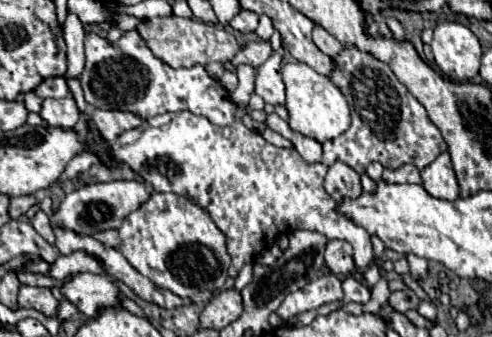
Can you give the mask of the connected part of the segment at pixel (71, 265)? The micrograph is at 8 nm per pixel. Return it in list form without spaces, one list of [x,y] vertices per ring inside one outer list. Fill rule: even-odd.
[[[82,252],[70,254],[70,256],[60,256],[58,262],[54,262],[54,266],[46,264],[44,260],[32,262],[32,264],[28,264],[28,270],[42,272],[42,274],[48,274],[52,278],[64,278],[64,276],[76,274],[76,272],[94,272],[94,274],[102,272],[104,274],[102,264],[96,258],[90,258],[88,254],[82,254]]]

